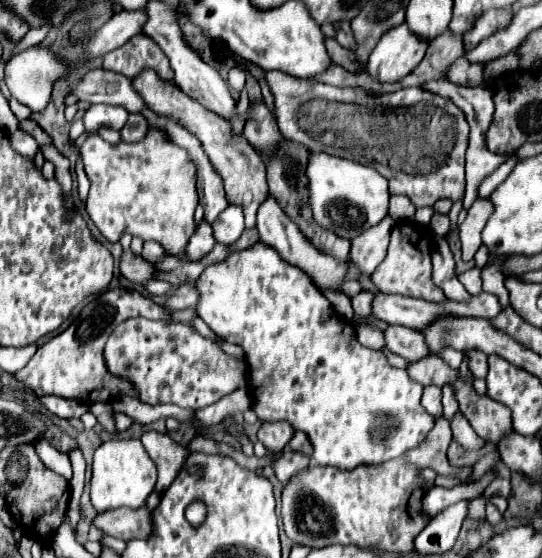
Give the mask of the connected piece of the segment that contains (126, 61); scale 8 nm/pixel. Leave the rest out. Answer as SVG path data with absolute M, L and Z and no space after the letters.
M142 33L134 35L120 49L108 53L102 61L102 69L122 73L128 79L134 79L144 69L154 69L160 79L166 79L166 83L174 83L172 69L168 65L166 55L160 51L160 47L152 39L148 39Z

